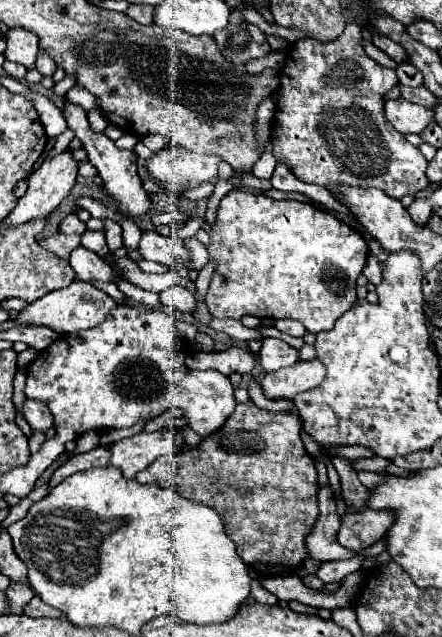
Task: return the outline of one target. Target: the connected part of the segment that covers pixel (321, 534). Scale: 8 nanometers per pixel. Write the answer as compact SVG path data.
M330 487L318 491L318 507L320 507L320 517L314 523L310 535L306 535L308 557L314 561L336 561L336 559L354 557L356 553L346 551L336 539L340 517L336 513L336 503L332 501Z

